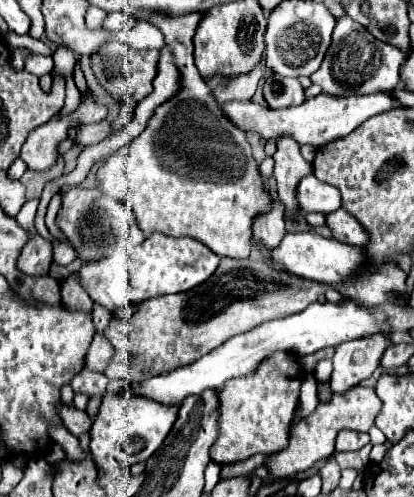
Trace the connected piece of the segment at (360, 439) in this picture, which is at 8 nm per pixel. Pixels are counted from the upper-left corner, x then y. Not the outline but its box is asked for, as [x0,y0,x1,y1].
[336,429,370,451]

